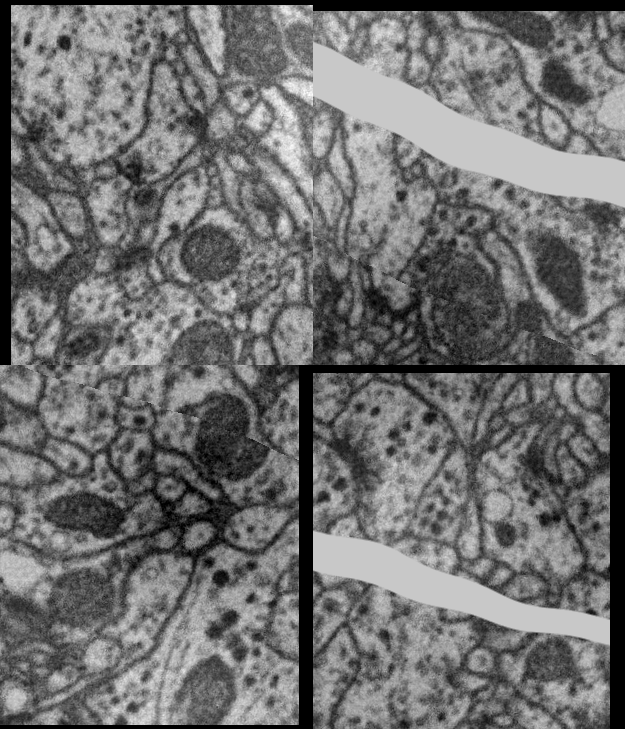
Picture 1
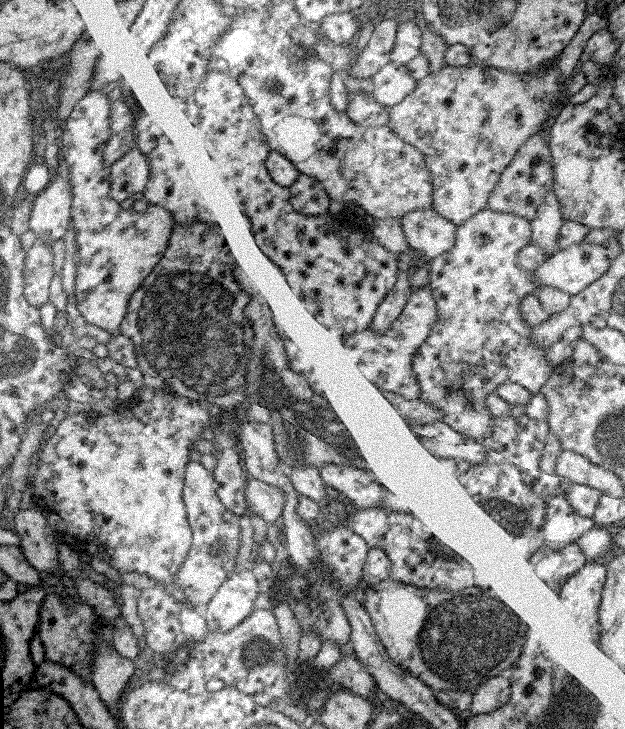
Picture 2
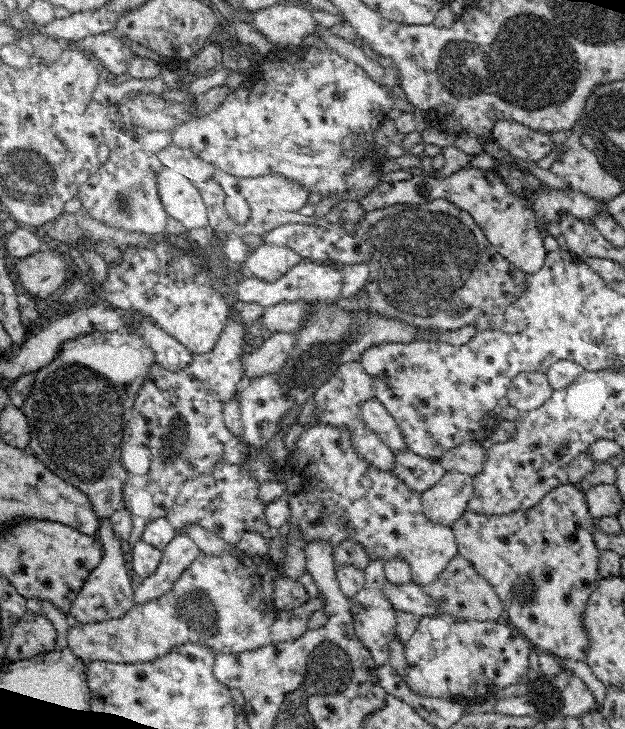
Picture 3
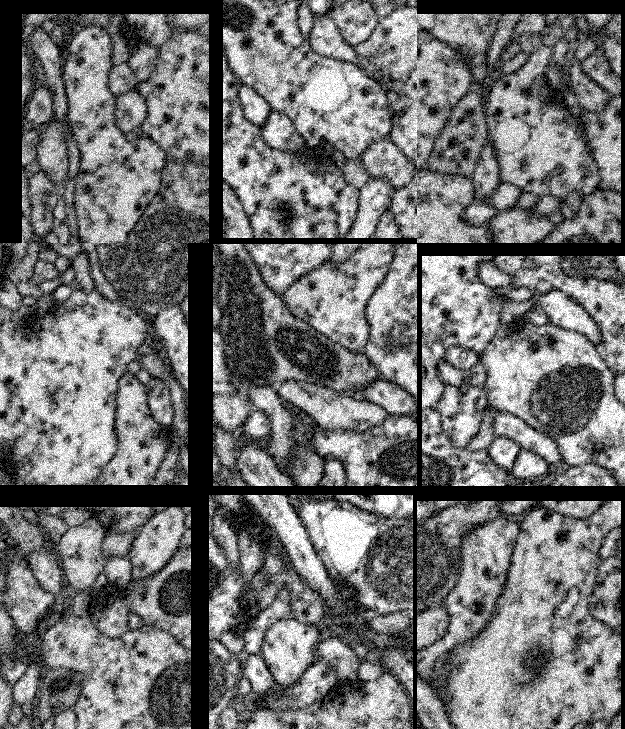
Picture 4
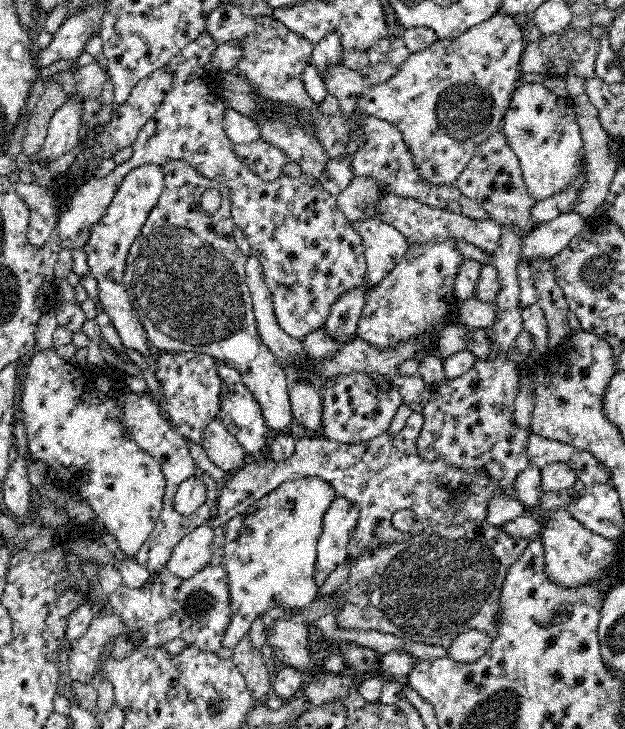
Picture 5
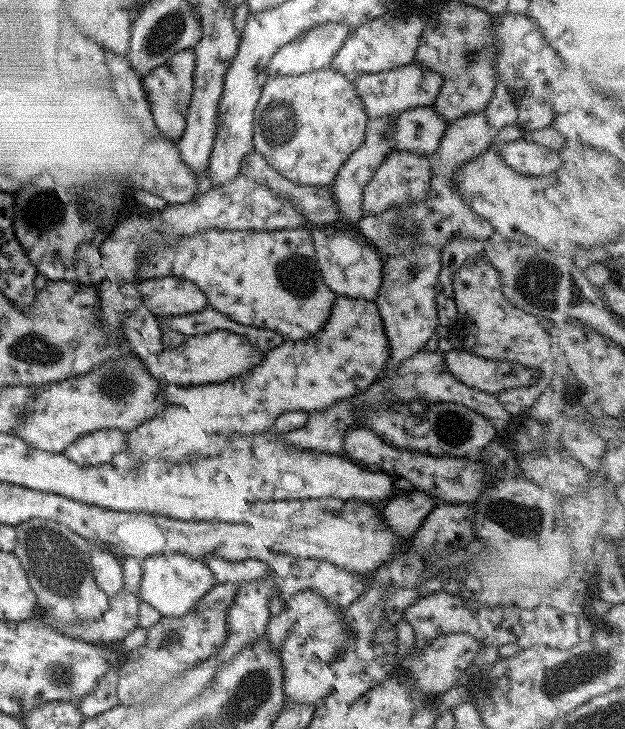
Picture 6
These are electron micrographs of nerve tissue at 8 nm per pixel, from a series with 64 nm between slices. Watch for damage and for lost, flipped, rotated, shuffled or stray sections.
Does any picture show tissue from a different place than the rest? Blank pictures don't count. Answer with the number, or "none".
6

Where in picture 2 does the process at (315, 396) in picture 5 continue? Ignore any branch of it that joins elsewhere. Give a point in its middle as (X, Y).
(358, 486)

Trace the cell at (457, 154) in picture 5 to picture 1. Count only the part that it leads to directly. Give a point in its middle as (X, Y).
(396, 441)

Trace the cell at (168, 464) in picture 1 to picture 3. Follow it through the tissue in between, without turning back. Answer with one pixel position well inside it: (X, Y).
(178, 554)

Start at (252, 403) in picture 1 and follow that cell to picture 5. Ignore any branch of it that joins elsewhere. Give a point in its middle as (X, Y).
(567, 394)

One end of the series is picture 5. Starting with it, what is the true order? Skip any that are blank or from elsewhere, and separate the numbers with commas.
5, 3, 2, 4, 1

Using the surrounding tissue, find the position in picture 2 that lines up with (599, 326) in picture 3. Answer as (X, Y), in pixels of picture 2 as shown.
(226, 119)

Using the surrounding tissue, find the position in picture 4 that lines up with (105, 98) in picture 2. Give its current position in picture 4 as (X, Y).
(102, 32)

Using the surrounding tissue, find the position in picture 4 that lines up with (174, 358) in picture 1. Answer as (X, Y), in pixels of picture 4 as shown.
(154, 697)

